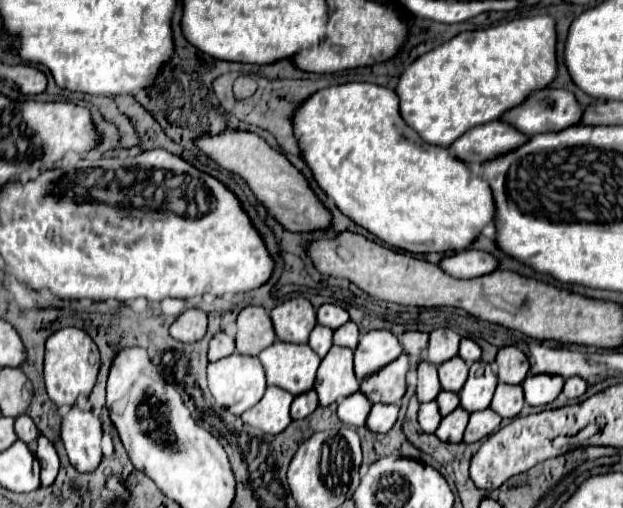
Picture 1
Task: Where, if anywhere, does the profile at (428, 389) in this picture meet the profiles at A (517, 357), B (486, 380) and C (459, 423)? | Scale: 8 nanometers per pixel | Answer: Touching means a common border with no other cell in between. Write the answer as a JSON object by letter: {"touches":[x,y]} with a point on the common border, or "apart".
{"A":"apart","B":"apart","C":"apart"}

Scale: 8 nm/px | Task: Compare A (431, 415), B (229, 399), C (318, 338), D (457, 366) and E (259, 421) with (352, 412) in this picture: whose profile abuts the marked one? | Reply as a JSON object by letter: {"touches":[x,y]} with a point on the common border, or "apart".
{"A":"apart","B":"apart","C":"apart","D":"apart","E":"apart"}

